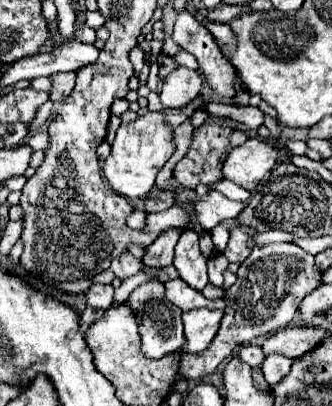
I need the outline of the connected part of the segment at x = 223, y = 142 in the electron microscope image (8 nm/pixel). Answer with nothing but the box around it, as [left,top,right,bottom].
[173,122,249,190]

